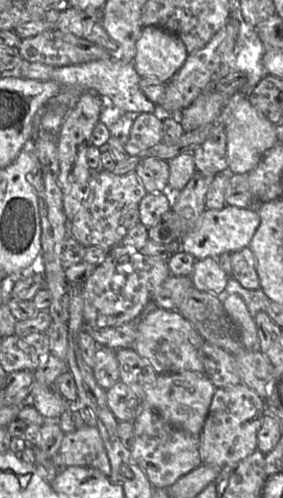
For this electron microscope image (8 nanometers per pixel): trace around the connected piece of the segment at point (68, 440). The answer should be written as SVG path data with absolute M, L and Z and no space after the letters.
M85 425L73 433L65 434L59 454L67 467L94 468L110 476L110 462L97 427Z

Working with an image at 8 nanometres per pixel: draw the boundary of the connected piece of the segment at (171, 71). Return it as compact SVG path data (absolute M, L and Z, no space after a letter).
M145 26L136 43L134 66L141 78L155 78L167 83L185 63L189 53L182 39L159 26Z

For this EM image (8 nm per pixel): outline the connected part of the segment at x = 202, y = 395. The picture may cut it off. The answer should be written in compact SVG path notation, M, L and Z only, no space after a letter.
M204 372L158 374L143 400L140 400L140 404L151 407L172 425L194 435L200 435L215 390L216 387Z

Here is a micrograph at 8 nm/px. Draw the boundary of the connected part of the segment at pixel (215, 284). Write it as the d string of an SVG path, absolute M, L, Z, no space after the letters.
M207 257L197 260L191 275L193 286L204 292L210 292L217 296L224 296L229 276L220 267L216 258Z

